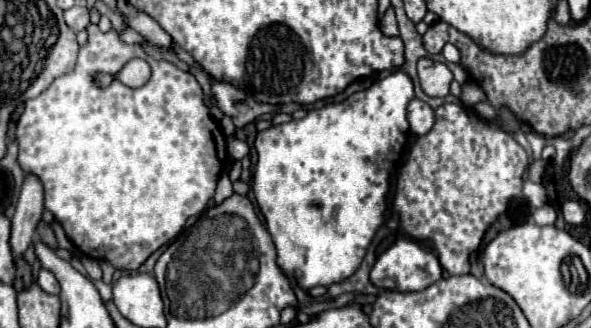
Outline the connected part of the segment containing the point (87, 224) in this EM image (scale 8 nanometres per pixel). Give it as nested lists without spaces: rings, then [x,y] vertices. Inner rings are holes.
[[[89,24],[87,32],[89,32],[89,42],[87,42],[85,48],[79,48],[79,58],[77,58],[75,68],[69,74],[57,78],[37,98],[25,102],[25,110],[23,110],[23,114],[19,118],[19,124],[17,124],[19,164],[21,164],[21,168],[25,172],[33,172],[35,176],[39,176],[39,180],[45,186],[45,208],[53,212],[55,220],[63,226],[63,230],[69,236],[69,240],[85,256],[95,258],[95,260],[107,260],[117,270],[137,270],[155,250],[159,250],[163,244],[171,242],[183,230],[185,222],[191,216],[199,216],[207,208],[209,200],[215,194],[215,186],[217,186],[217,180],[221,176],[221,168],[223,168],[223,164],[227,160],[227,140],[225,140],[225,134],[223,134],[221,126],[213,120],[213,116],[209,112],[209,106],[205,104],[205,94],[203,94],[199,82],[195,80],[195,76],[191,72],[183,72],[177,66],[173,66],[171,62],[155,60],[155,58],[147,56],[139,44],[133,44],[133,46],[119,44],[119,36],[117,36],[115,30],[109,30],[109,32],[103,34],[95,24]],[[133,58],[145,58],[149,62],[149,66],[151,66],[151,72],[153,72],[151,80],[143,88],[135,88],[133,90],[133,88],[123,86],[119,80],[113,80],[105,88],[97,86],[95,74],[111,74],[111,76],[115,76],[125,66],[125,62],[129,62]]]

